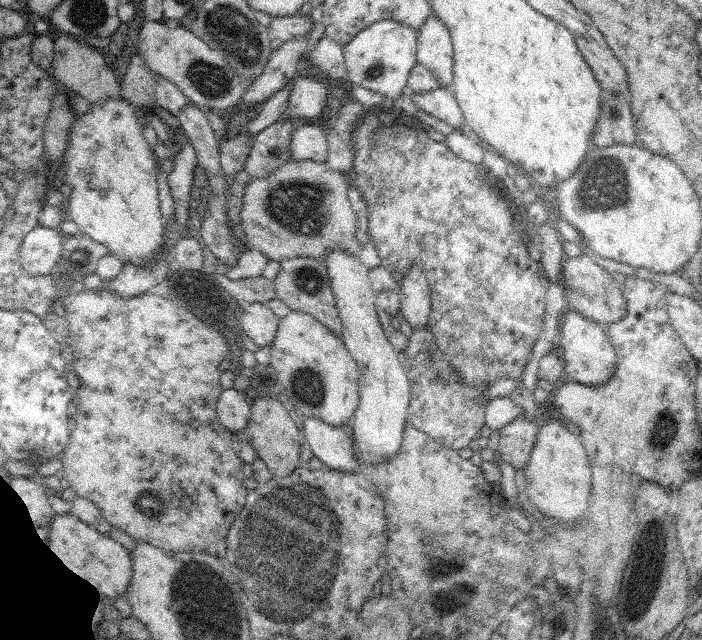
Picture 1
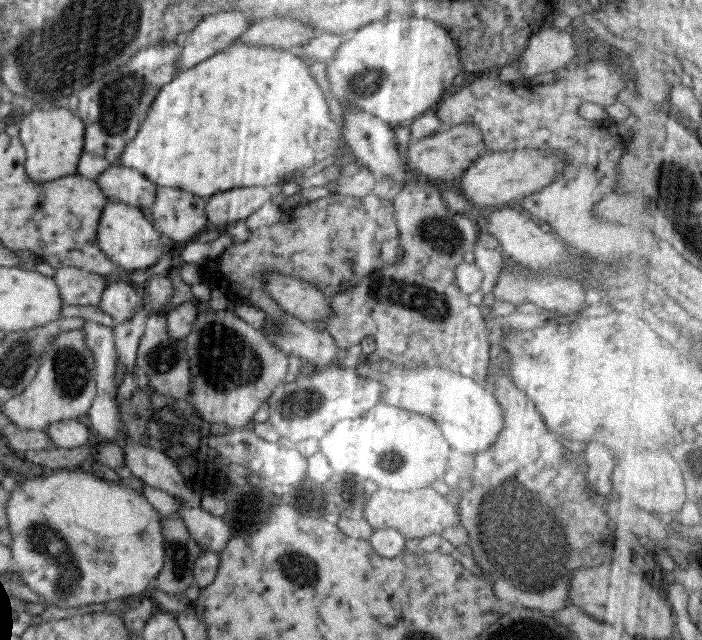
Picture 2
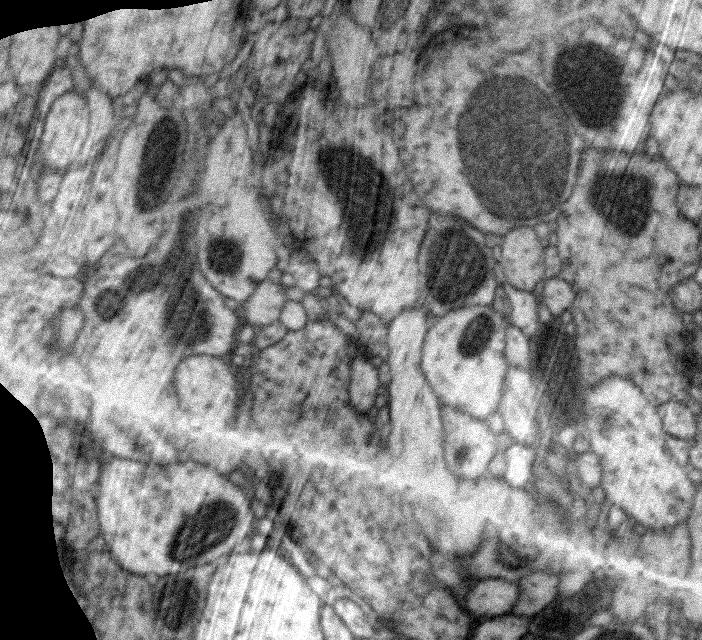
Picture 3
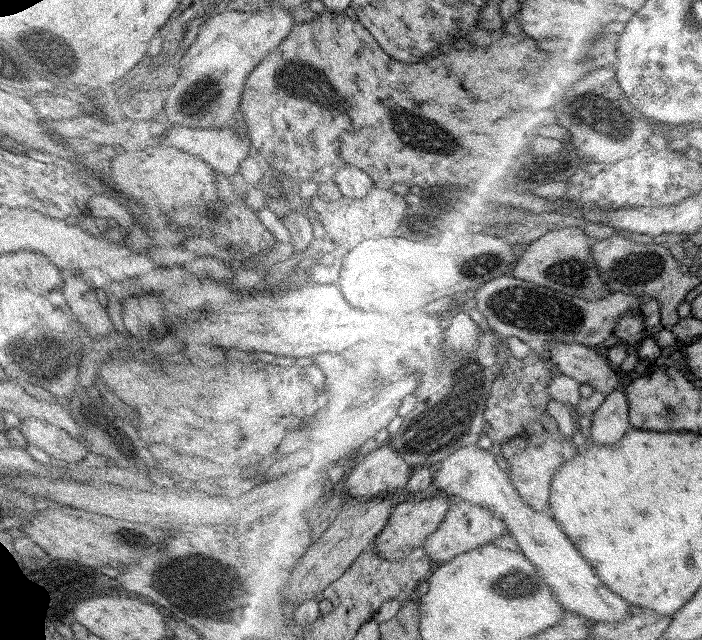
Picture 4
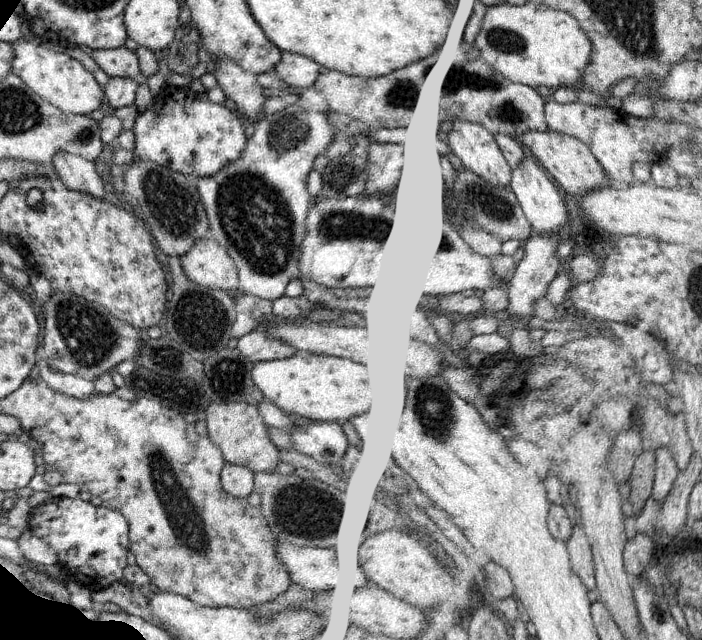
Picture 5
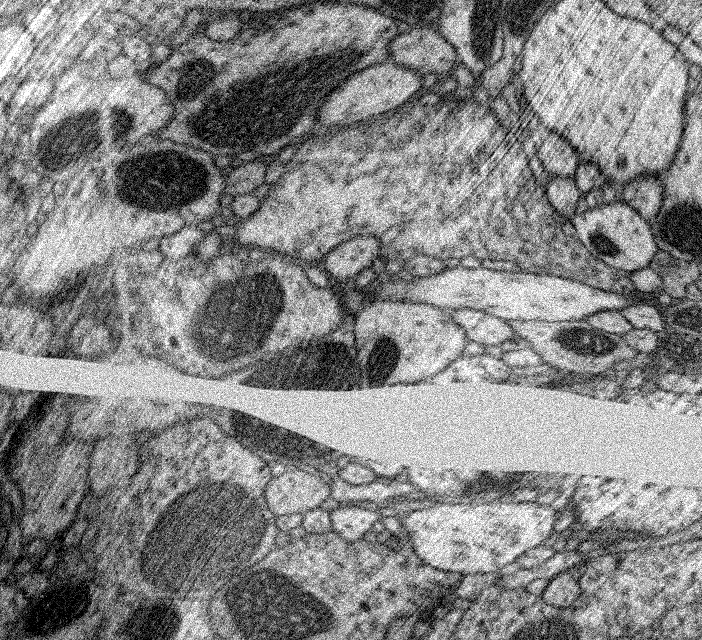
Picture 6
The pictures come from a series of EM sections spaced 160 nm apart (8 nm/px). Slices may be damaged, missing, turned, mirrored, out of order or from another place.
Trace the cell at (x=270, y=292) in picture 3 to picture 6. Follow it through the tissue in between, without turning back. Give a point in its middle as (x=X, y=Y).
(x=248, y=176)

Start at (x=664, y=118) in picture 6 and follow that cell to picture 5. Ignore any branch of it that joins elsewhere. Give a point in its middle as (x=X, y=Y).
(x=361, y=4)

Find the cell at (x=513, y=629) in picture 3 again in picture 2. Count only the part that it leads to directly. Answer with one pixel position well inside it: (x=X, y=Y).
(x=120, y=299)

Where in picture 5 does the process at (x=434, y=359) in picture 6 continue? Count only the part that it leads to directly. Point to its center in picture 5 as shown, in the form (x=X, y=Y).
(x=324, y=387)

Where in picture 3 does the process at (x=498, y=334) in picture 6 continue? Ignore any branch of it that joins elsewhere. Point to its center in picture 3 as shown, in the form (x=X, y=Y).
(x=469, y=443)

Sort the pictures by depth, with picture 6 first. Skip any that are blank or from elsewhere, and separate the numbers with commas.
6, 3, 1, 2, 4, 5

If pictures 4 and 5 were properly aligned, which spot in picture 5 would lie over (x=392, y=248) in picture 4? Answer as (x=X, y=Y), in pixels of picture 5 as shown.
(x=266, y=394)

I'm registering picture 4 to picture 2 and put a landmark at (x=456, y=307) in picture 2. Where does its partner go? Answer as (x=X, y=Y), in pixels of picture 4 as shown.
(x=399, y=373)

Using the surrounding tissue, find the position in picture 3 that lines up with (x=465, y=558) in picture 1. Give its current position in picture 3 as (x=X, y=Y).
(x=317, y=166)

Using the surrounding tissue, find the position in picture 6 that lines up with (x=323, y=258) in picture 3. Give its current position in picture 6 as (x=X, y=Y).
(x=215, y=258)

